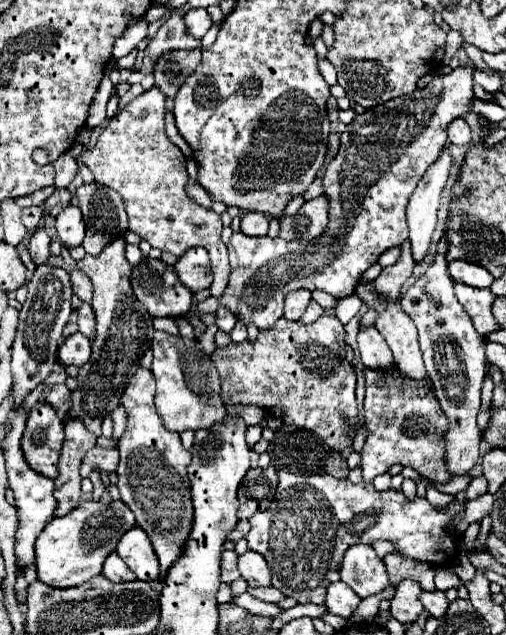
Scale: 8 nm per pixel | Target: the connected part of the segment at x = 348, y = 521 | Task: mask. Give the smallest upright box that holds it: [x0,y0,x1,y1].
[245,469,465,605]

